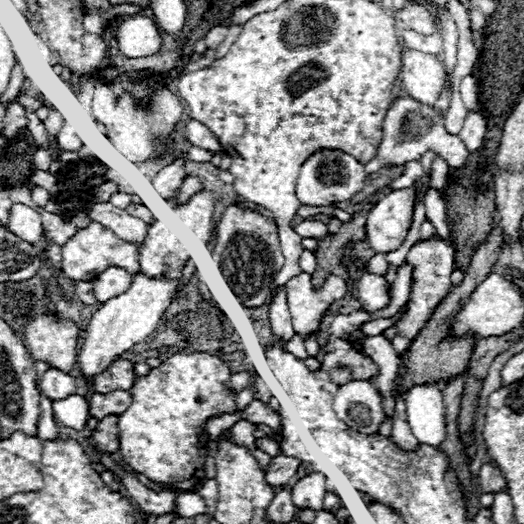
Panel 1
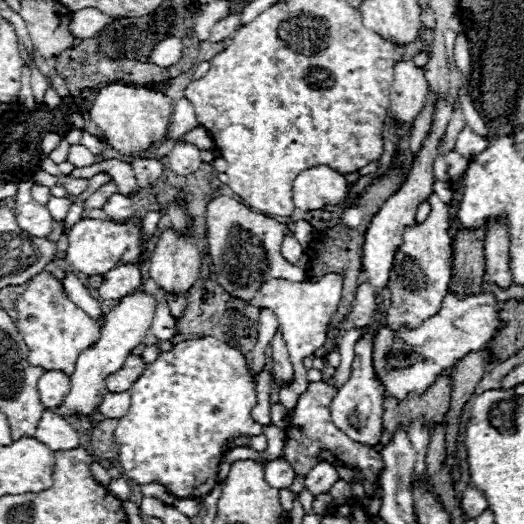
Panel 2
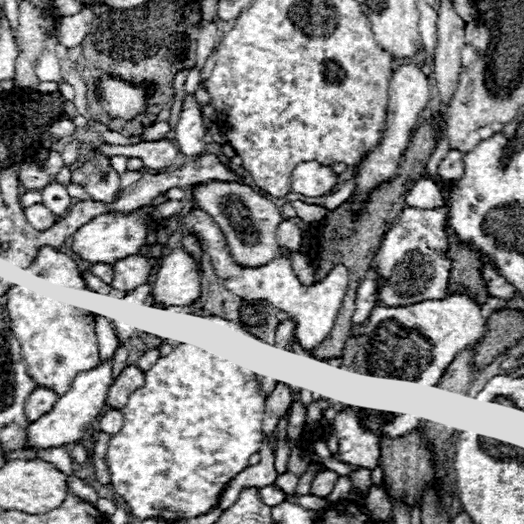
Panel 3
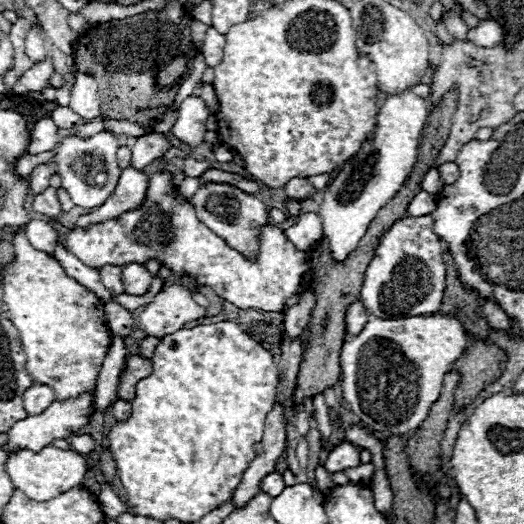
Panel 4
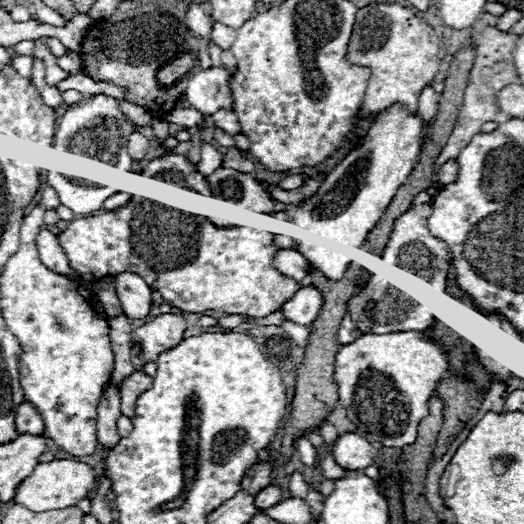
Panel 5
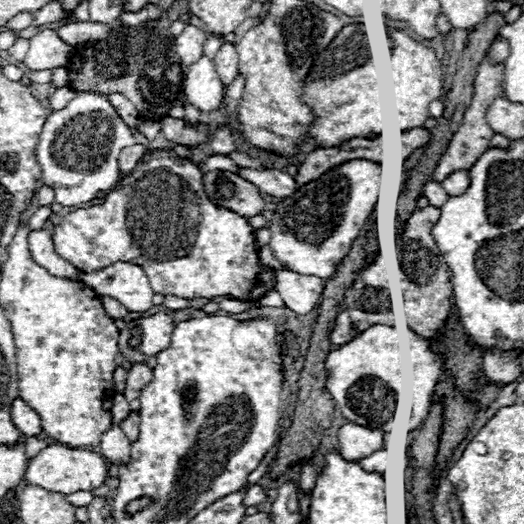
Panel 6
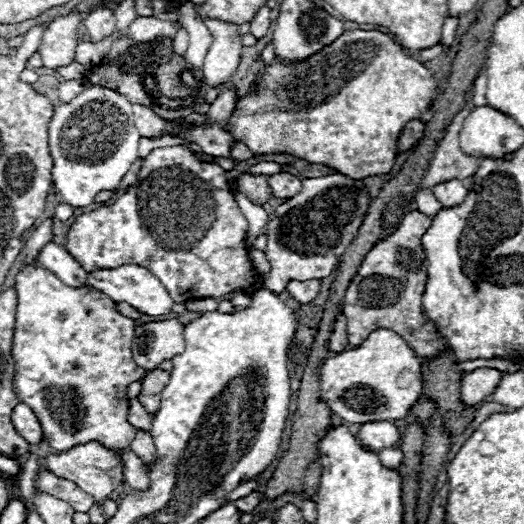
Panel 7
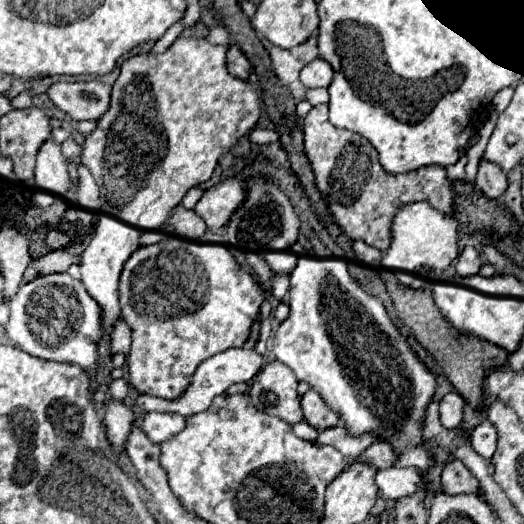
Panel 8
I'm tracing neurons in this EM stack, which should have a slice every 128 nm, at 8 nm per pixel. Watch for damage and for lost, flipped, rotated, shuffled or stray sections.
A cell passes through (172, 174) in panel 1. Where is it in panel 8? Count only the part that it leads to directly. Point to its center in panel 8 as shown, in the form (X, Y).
(52, 173)

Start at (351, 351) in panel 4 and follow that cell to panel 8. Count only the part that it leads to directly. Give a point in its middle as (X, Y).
(425, 243)

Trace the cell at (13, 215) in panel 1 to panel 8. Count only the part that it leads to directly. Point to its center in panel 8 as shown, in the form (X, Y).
(158, 427)

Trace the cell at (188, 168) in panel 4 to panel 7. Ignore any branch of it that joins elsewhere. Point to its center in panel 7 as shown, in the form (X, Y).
(283, 186)

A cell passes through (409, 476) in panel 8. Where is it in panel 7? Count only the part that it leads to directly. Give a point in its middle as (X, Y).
(135, 471)

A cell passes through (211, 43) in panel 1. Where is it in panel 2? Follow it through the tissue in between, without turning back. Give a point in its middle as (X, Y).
(221, 32)

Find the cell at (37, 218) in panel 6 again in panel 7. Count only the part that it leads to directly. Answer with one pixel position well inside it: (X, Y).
(43, 234)

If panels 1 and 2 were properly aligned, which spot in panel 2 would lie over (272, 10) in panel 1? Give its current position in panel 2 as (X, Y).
(266, 14)

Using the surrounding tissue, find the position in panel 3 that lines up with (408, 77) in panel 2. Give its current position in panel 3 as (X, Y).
(411, 67)

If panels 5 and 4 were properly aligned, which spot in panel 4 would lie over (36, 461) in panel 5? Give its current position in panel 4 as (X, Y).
(42, 447)

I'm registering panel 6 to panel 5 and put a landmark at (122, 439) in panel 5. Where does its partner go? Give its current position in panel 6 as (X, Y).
(121, 427)

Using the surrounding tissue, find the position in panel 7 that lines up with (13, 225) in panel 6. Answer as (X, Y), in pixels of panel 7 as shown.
(21, 225)

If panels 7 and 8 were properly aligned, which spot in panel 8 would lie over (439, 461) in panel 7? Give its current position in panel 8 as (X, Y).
(523, 235)

